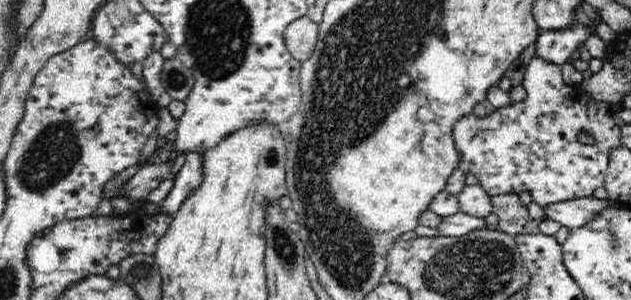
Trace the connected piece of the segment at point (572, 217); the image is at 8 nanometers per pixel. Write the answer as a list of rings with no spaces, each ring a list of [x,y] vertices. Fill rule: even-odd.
[[[593,196],[567,200],[561,203],[548,204],[544,213],[548,219],[559,222],[561,226],[576,229],[585,226],[594,216],[607,207],[615,207],[615,202],[605,199],[599,200]]]

